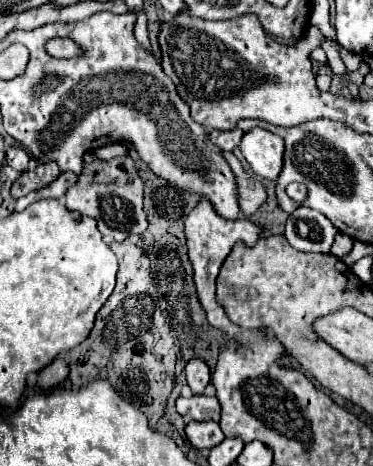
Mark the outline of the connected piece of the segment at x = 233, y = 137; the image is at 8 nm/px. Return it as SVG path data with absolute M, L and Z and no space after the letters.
M233 129L233 131L209 131L207 133L209 141L215 143L221 151L233 151L235 147L239 147L243 131L241 129Z

